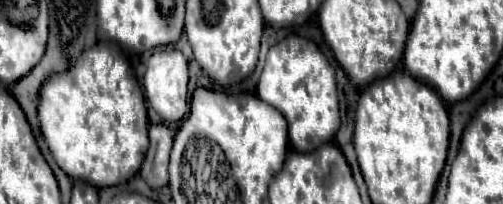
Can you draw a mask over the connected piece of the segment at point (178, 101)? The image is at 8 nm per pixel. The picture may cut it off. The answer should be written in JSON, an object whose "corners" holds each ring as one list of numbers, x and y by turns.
{"corners":[[160,49,148,59,144,75,144,95,162,121,180,121,188,111,188,59,178,49]]}

